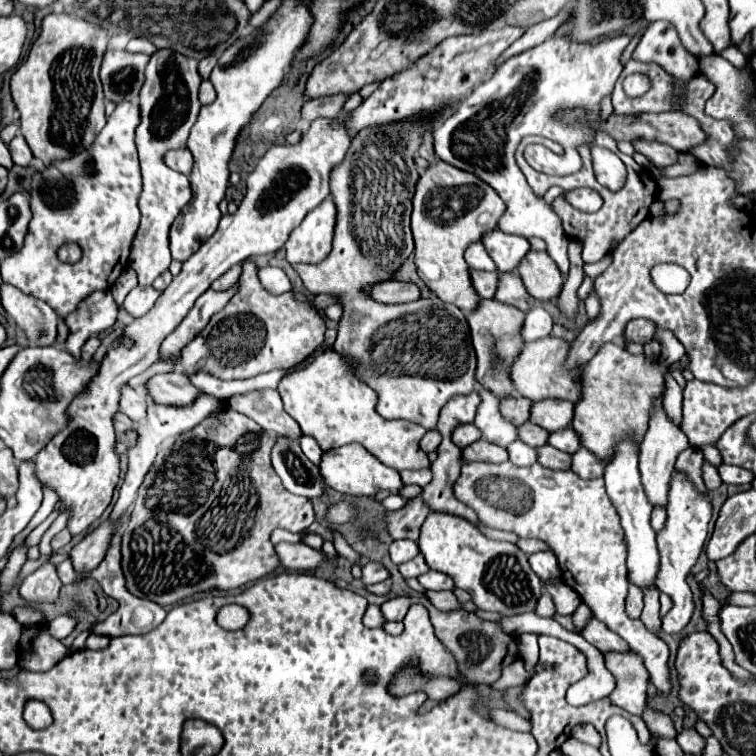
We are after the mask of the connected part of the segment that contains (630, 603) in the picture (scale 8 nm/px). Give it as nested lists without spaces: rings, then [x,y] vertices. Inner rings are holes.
[[[630,584],[628,586],[628,598],[626,598],[626,614],[630,618],[640,618],[642,608],[644,608],[642,590],[638,590],[638,588],[634,588],[634,584]]]

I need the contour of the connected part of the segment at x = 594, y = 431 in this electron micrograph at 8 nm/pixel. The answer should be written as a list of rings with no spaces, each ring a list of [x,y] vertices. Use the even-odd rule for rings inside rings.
[[[606,342],[598,354],[582,368],[582,402],[576,402],[576,414],[572,428],[578,430],[582,438],[582,446],[594,450],[598,458],[606,462],[610,454],[610,442],[626,430],[626,426],[634,426],[638,434],[646,432],[646,422],[650,418],[650,406],[654,402],[654,394],[664,392],[664,374],[668,366],[662,364],[660,360],[650,360],[646,356],[634,356],[626,352],[622,344],[616,342]],[[622,382],[628,382],[636,390],[632,392],[622,392]],[[634,394],[634,398],[630,398]]]

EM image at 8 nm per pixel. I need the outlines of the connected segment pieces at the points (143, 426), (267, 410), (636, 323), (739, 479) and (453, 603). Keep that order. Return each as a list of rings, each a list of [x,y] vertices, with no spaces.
[[[200,392],[200,396],[188,404],[188,406],[164,406],[164,404],[156,404],[156,402],[150,402],[148,404],[148,418],[146,422],[140,422],[136,424],[136,432],[138,432],[138,440],[136,444],[130,448],[128,452],[128,474],[124,478],[124,484],[120,488],[120,496],[118,496],[118,502],[114,504],[112,508],[112,514],[110,514],[110,522],[112,524],[118,524],[120,518],[130,512],[130,506],[134,502],[134,496],[136,496],[136,490],[138,486],[142,484],[142,478],[146,476],[146,472],[150,470],[154,458],[156,458],[156,452],[158,452],[158,446],[168,438],[168,436],[178,436],[186,430],[192,430],[194,426],[198,426],[208,414],[212,414],[216,408],[218,408],[220,400],[216,396],[210,396],[206,392]]]
[[[256,390],[248,394],[238,394],[238,412],[256,420],[266,432],[290,434],[292,438],[300,438],[300,426],[294,418],[286,414],[282,408],[282,400],[278,390]]]
[[[634,318],[624,328],[624,340],[646,344],[654,338],[654,330],[656,330],[654,322],[650,322],[646,318]]]
[[[726,464],[718,466],[718,474],[728,485],[750,484],[754,480],[754,476],[750,476],[748,470],[742,470],[742,468],[736,468],[736,466],[726,466]]]
[[[426,592],[426,596],[430,598],[430,602],[438,610],[458,610],[458,608],[462,608],[462,604],[454,596],[454,592]]]

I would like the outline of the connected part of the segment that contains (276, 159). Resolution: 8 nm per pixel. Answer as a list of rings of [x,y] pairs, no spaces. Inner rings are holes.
[[[340,116],[340,118],[334,118],[334,120],[326,120],[326,118],[318,118],[318,120],[314,120],[312,124],[310,124],[310,128],[308,128],[308,132],[304,132],[302,134],[302,140],[300,140],[300,144],[296,144],[296,146],[272,146],[268,152],[266,152],[266,156],[258,162],[258,166],[256,166],[256,170],[248,176],[248,180],[246,180],[246,184],[248,184],[248,190],[246,190],[246,196],[244,196],[244,200],[242,200],[242,204],[238,206],[238,210],[234,212],[234,214],[230,214],[230,216],[222,216],[222,220],[220,220],[220,226],[218,226],[218,230],[210,236],[210,240],[206,240],[202,246],[200,246],[200,250],[198,250],[198,254],[194,254],[194,256],[190,256],[186,262],[184,262],[184,266],[182,266],[182,270],[180,270],[180,274],[178,276],[174,276],[172,278],[172,282],[170,282],[170,286],[160,294],[160,298],[156,300],[156,304],[150,308],[150,312],[146,312],[144,316],[140,316],[140,318],[134,318],[128,326],[124,326],[124,330],[122,330],[122,338],[126,338],[126,340],[130,340],[132,342],[132,346],[130,348],[126,348],[126,346],[114,346],[114,348],[110,348],[108,350],[108,354],[104,356],[104,360],[100,362],[100,368],[98,368],[98,372],[96,372],[96,376],[88,382],[88,386],[84,388],[84,392],[82,394],[78,394],[78,398],[74,398],[72,400],[72,404],[70,404],[70,410],[68,410],[68,424],[66,424],[66,428],[64,430],[60,430],[40,452],[38,452],[38,456],[36,456],[36,466],[38,466],[38,480],[42,482],[42,484],[48,484],[48,486],[52,486],[56,492],[58,492],[58,496],[60,496],[60,502],[62,502],[62,510],[70,510],[72,512],[72,518],[70,518],[70,522],[68,522],[68,528],[70,528],[70,532],[72,534],[80,534],[80,532],[84,532],[94,520],[98,520],[100,516],[102,516],[102,512],[108,508],[108,504],[110,504],[110,500],[112,500],[112,492],[114,492],[114,488],[116,488],[116,484],[118,484],[118,476],[120,476],[120,456],[116,454],[116,432],[114,432],[114,414],[118,412],[118,402],[120,402],[120,390],[122,390],[122,386],[130,380],[130,378],[134,378],[136,374],[140,374],[140,372],[144,372],[146,368],[150,368],[156,360],[158,360],[158,350],[160,350],[160,344],[162,344],[162,340],[166,338],[166,334],[170,334],[184,318],[186,318],[186,314],[190,312],[190,306],[194,306],[194,302],[196,302],[196,298],[198,298],[198,294],[202,294],[202,290],[206,290],[206,288],[210,288],[210,284],[218,278],[218,276],[222,276],[230,266],[234,266],[234,264],[238,264],[238,262],[242,262],[244,258],[250,258],[250,256],[262,256],[262,254],[276,254],[282,246],[284,246],[284,242],[288,240],[288,236],[290,236],[290,232],[304,220],[304,216],[312,210],[312,208],[316,208],[328,194],[330,194],[330,172],[332,172],[332,168],[334,166],[338,166],[344,158],[346,158],[346,152],[348,152],[348,146],[350,146],[350,136],[348,136],[348,132],[346,132],[346,128],[344,126],[340,126],[340,120],[342,120],[344,116]]]

